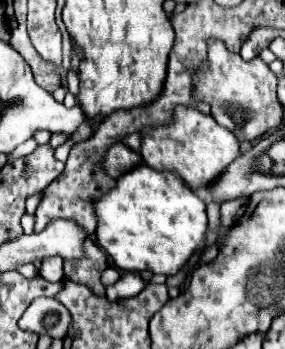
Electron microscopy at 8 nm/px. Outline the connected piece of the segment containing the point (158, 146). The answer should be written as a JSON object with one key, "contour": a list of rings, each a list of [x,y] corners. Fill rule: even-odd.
{"contour":[[[176,107],[174,115],[176,117],[172,125],[140,131],[140,135],[144,137],[140,155],[148,167],[156,171],[170,171],[178,175],[192,191],[200,191],[202,187],[212,185],[216,177],[220,177],[220,173],[236,157],[240,157],[240,143],[228,129],[196,109]]]}

